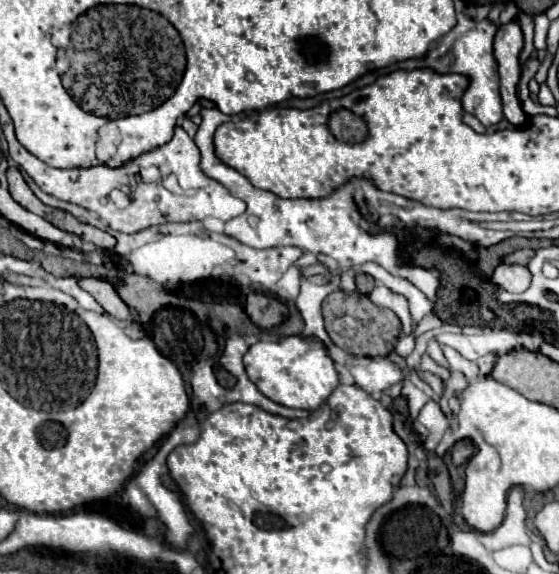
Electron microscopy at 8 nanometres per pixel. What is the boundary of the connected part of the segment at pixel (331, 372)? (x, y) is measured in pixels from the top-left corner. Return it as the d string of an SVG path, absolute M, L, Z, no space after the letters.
M291 335L279 341L259 341L243 357L249 379L275 403L293 409L317 409L339 385L339 373L325 345L313 337Z

